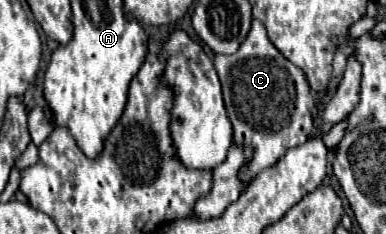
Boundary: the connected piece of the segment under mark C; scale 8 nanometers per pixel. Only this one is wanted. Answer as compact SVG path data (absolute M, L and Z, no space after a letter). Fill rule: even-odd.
M253 20L245 42L235 54L217 54L213 64L223 86L223 100L233 126L233 142L253 148L251 160L247 160L239 172L241 182L247 184L265 168L277 164L289 148L309 140L315 130L311 114L313 94L305 80L305 72L273 46L259 20Z

